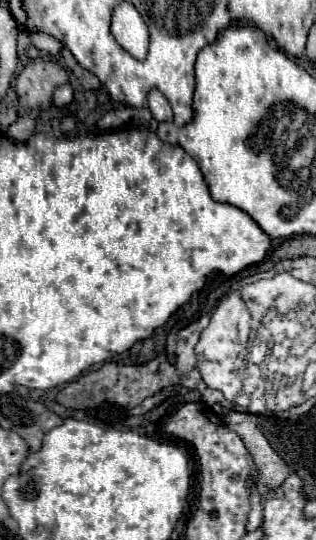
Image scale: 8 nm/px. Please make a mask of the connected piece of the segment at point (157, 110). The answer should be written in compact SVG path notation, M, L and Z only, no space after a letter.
M151 92L149 94L149 110L157 122L171 122L173 120L173 110L167 98L161 92Z

